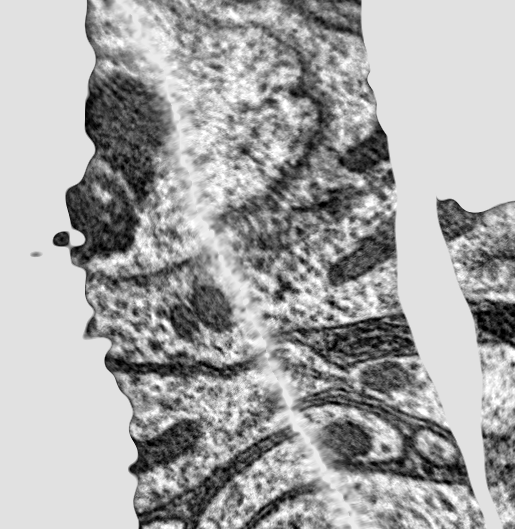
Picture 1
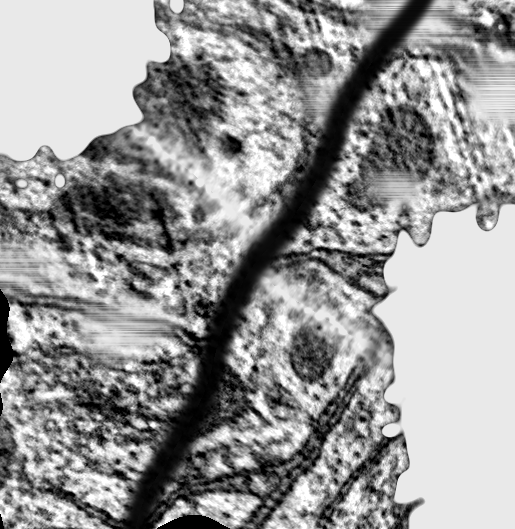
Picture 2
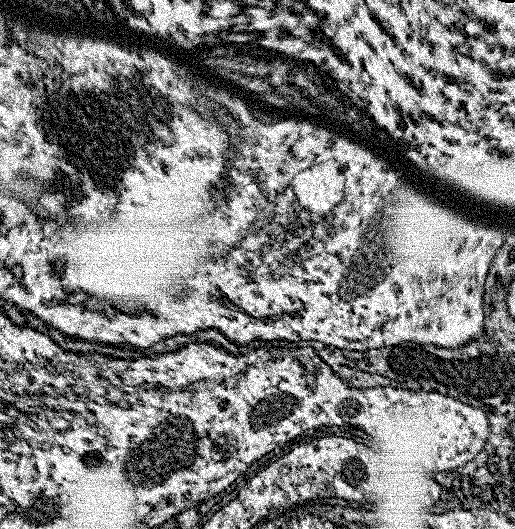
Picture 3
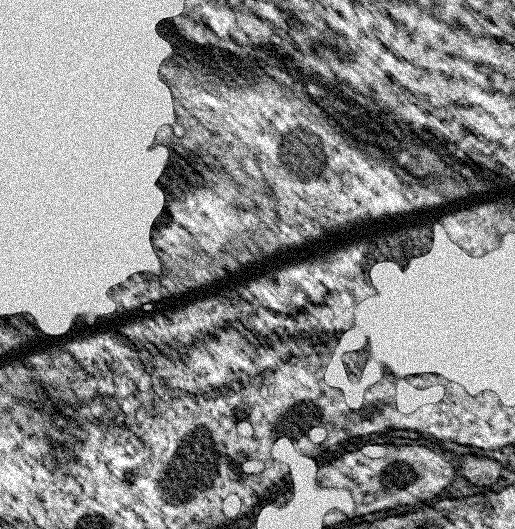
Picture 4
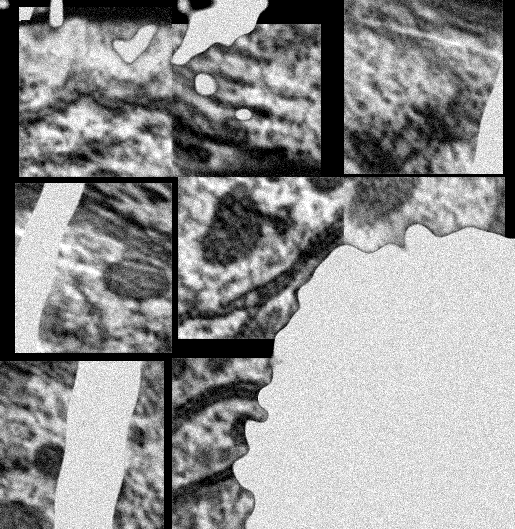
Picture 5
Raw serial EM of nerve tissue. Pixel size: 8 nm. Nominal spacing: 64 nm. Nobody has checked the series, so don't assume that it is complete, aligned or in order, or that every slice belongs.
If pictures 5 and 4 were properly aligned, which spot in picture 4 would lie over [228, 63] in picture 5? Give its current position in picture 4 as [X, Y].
[449, 87]

